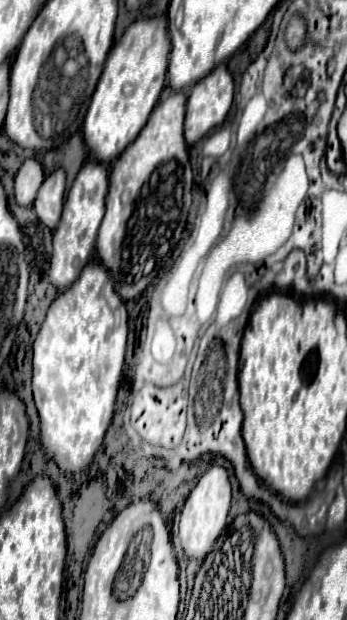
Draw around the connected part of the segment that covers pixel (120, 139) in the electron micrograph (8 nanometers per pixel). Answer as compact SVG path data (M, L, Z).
M165 17L135 19L111 47L83 119L83 135L97 161L117 159L147 123L165 85L169 51L171 41Z

